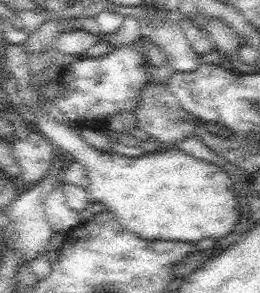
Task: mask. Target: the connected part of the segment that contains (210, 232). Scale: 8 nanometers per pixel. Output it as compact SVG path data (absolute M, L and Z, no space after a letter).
M37 98L26 109L36 118L34 129L44 134L59 152L85 166L89 181L86 189L92 203L104 204L125 230L149 241L197 243L203 238L219 240L231 234L241 219L240 199L223 167L195 158L184 150L166 148L161 153L145 152L135 158L97 150L85 142L76 128L57 121Z

